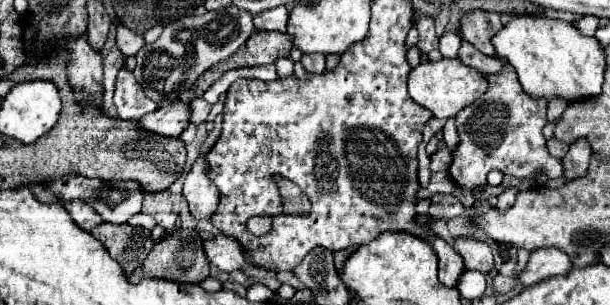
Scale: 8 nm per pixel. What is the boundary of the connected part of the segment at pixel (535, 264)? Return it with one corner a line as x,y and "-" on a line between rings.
556,247
536,249
530,253
526,269
518,275
518,279
522,281
522,285
530,287
530,285
536,285
548,277
568,275
570,269
572,269
572,261
564,251
560,251

